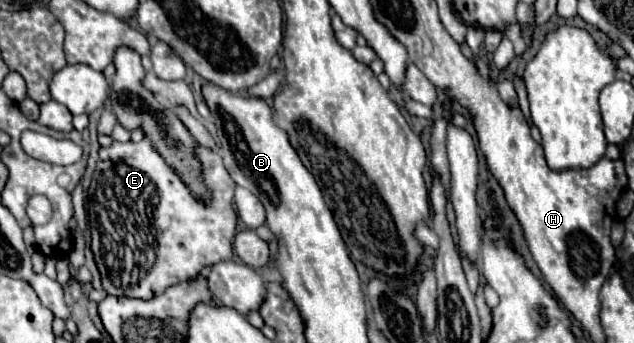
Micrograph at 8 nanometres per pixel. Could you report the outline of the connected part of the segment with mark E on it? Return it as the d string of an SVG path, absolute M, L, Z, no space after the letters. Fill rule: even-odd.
M147 137L139 143L111 143L99 151L101 161L107 161L109 165L101 165L103 169L95 171L89 187L87 211L91 251L101 273L103 289L109 295L153 299L167 287L197 275L205 265L233 257L235 181L229 177L217 153L205 147L199 147L197 153L205 165L205 183L213 191L209 205L193 201L189 189L185 189L173 169L157 157L157 151ZM129 239L139 239L135 245L135 261L131 265L125 263ZM139 251L143 251L143 261L139 259ZM145 251L153 251L153 261L149 261Z

